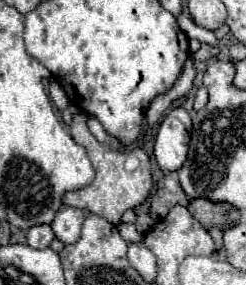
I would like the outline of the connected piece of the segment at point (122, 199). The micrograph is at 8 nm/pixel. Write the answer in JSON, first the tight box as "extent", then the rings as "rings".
{"extent":[63,113,153,225],"rings":[[[79,113],[73,117],[73,123],[71,123],[71,137],[83,145],[89,153],[89,159],[97,171],[97,177],[91,185],[79,189],[79,191],[71,191],[71,193],[65,193],[63,197],[63,203],[69,205],[69,207],[77,207],[77,209],[87,209],[91,211],[93,215],[99,215],[103,219],[107,219],[111,225],[117,225],[121,221],[121,215],[127,211],[127,209],[135,209],[139,205],[145,203],[145,199],[149,197],[151,193],[151,187],[153,187],[153,181],[151,181],[151,163],[149,163],[149,157],[143,149],[135,149],[135,155],[139,159],[139,167],[133,169],[133,171],[127,171],[125,169],[125,159],[127,159],[127,153],[125,151],[103,151],[101,143],[91,135],[89,127],[87,127],[87,115]]]}

